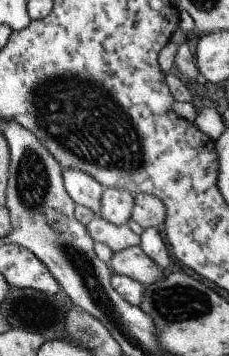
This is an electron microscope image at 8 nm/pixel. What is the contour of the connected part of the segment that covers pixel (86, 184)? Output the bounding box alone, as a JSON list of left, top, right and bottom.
[63,169,105,216]

